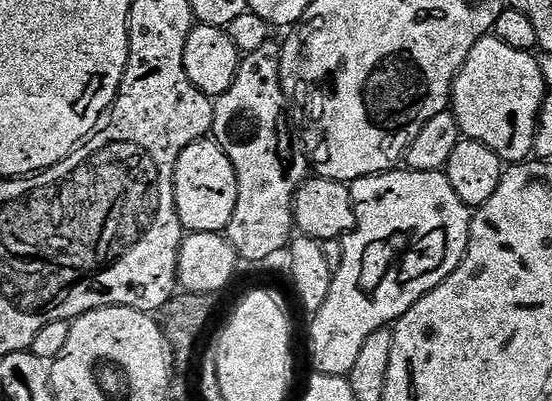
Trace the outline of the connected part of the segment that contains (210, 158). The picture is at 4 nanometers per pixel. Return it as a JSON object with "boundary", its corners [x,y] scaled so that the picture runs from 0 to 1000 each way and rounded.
{"boundary":[[[386,344],[359,347],[341,362],[333,382],[326,382],[315,434],[315,499],[330,564],[339,579],[408,579],[413,551],[420,551],[420,521],[428,521],[429,489],[428,421]]]}

